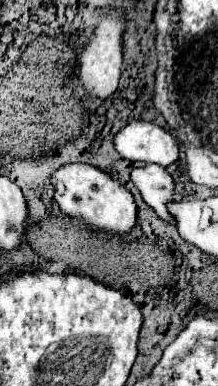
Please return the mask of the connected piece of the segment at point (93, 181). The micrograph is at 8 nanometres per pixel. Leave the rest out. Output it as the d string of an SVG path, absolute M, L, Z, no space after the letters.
M67 164L53 174L53 184L63 184L63 190L55 190L55 200L63 212L73 218L83 218L97 230L105 230L111 234L127 234L137 224L137 206L133 202L131 192L117 184L109 174L101 172L89 164Z

